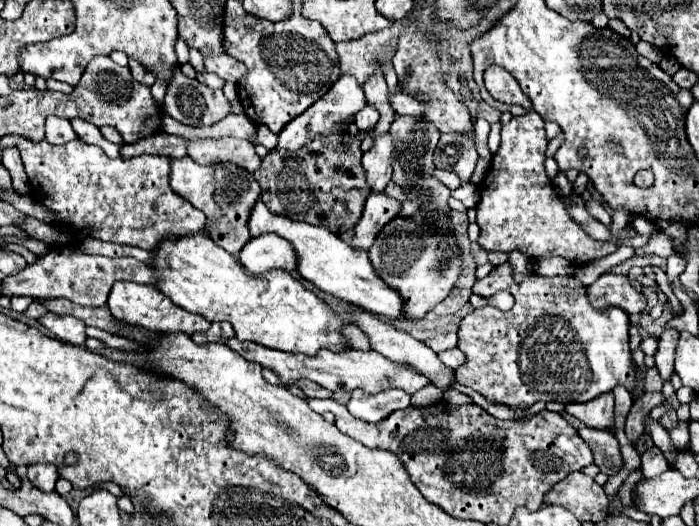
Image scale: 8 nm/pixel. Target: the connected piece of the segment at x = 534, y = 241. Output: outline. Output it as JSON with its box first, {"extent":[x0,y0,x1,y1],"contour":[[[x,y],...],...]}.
{"extent":[476,111,616,265],"contour":[[[528,111],[522,117],[512,117],[508,125],[502,125],[500,149],[494,153],[486,179],[480,185],[480,203],[476,207],[480,237],[478,245],[484,251],[520,251],[530,259],[558,255],[574,265],[584,265],[596,257],[606,257],[616,251],[614,243],[594,241],[584,229],[568,215],[560,197],[556,195],[552,181],[544,171],[546,151],[544,121],[538,113]]]}

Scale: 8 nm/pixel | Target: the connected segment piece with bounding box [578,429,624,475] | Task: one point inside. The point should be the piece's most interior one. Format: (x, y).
(607, 457)

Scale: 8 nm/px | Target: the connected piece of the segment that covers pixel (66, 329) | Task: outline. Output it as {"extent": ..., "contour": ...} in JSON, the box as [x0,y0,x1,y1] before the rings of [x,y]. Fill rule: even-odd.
{"extent":[38,313,86,345],"contour":[[[46,313],[38,319],[38,323],[44,325],[48,331],[52,331],[60,341],[66,341],[72,345],[84,345],[86,341],[86,335],[84,335],[86,325],[76,317]]]}

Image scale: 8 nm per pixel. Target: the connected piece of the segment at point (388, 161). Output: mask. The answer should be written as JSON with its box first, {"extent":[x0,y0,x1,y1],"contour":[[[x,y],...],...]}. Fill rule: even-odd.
{"extent":[362,133,394,193],"contour":[[[386,133],[382,137],[374,137],[372,151],[364,153],[362,157],[366,183],[372,193],[384,191],[384,187],[392,177],[392,149],[394,149],[394,139],[390,133]]]}

